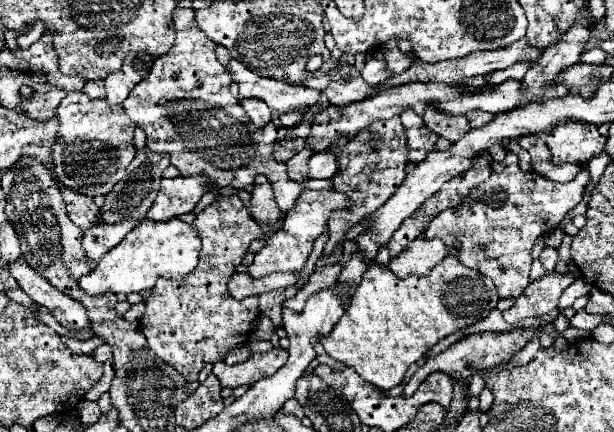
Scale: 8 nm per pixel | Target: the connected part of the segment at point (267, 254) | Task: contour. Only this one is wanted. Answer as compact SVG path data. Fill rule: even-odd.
M336 189L326 191L304 191L298 199L296 207L286 213L284 225L280 231L276 231L264 245L260 253L254 255L254 263L248 267L248 273L252 277L264 277L274 271L302 271L306 265L306 259L310 257L314 249L314 241L328 231L328 219L330 213L336 209L350 209L350 199L344 197L344 193Z

